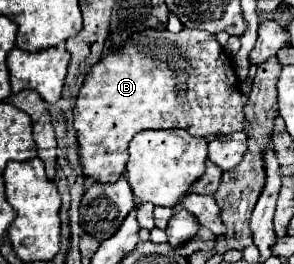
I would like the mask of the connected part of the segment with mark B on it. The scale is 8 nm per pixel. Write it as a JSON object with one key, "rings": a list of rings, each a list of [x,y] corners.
{"rings":[[[184,26],[178,34],[156,28],[130,34],[122,46],[110,50],[92,66],[80,88],[74,106],[74,128],[80,142],[80,160],[84,174],[96,182],[116,182],[128,162],[128,142],[140,130],[148,128],[184,128],[192,136],[208,138],[218,132],[232,134],[242,130],[246,96],[238,92],[238,76],[232,76],[232,64],[214,34]]]}

